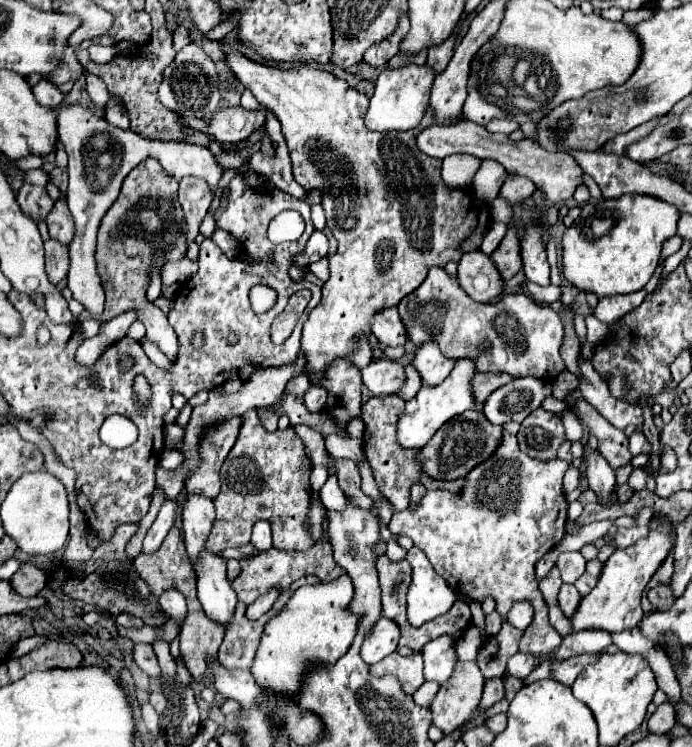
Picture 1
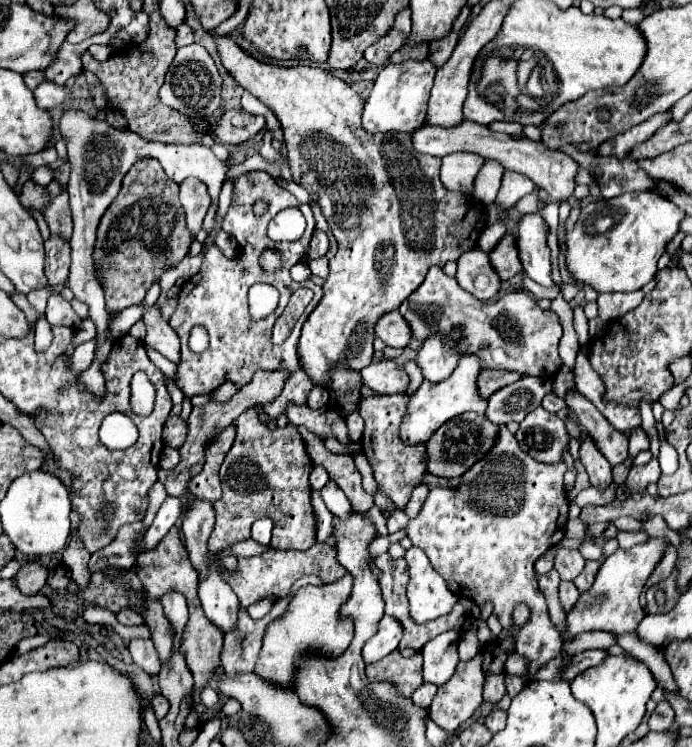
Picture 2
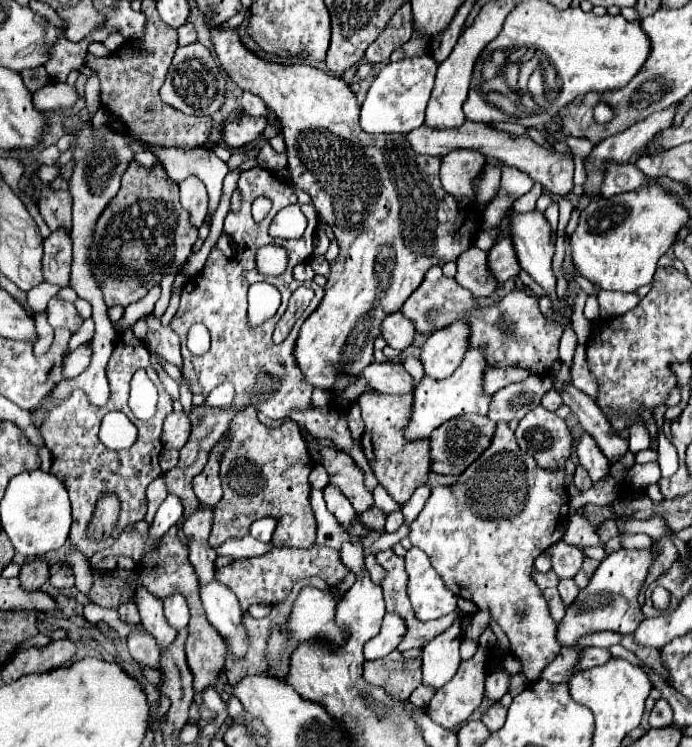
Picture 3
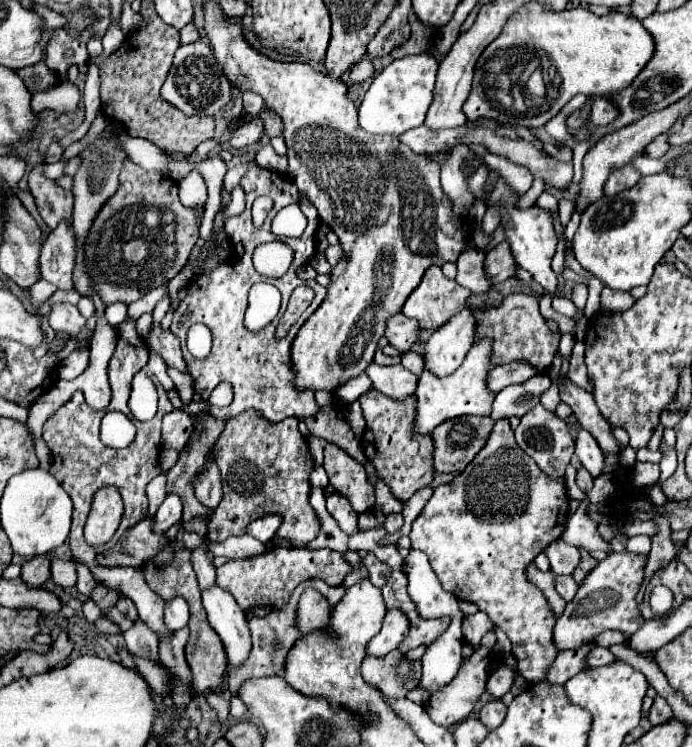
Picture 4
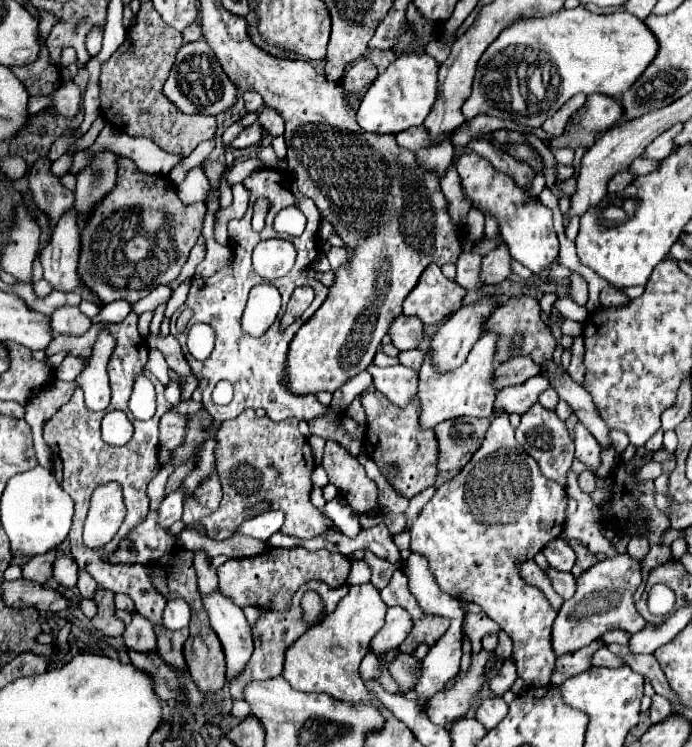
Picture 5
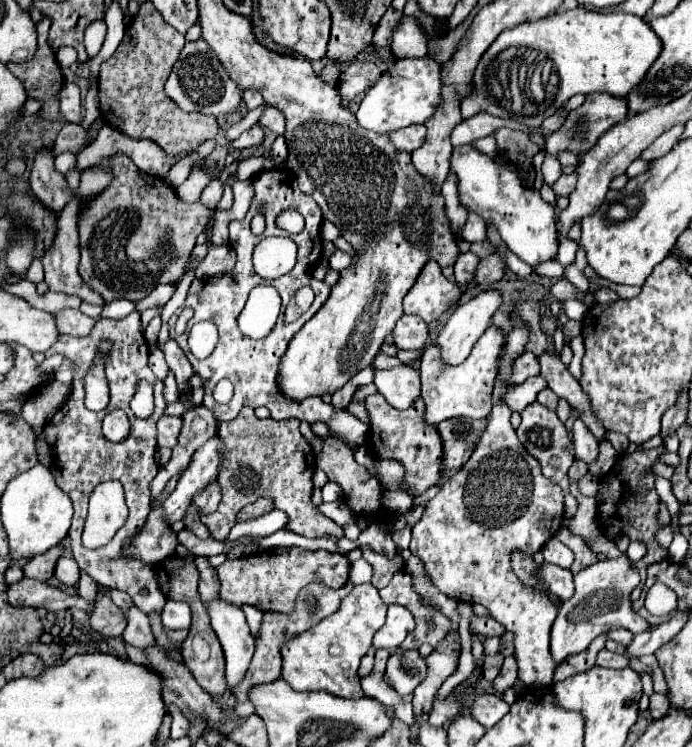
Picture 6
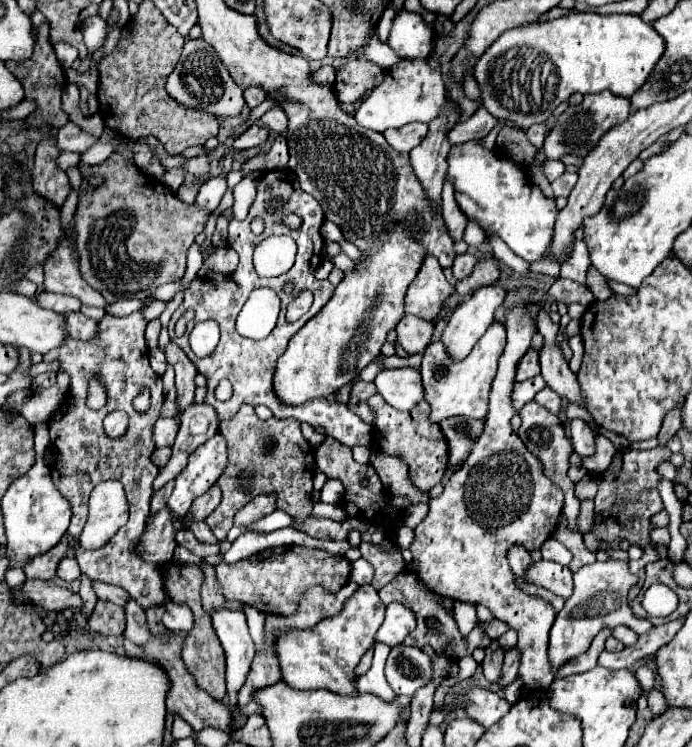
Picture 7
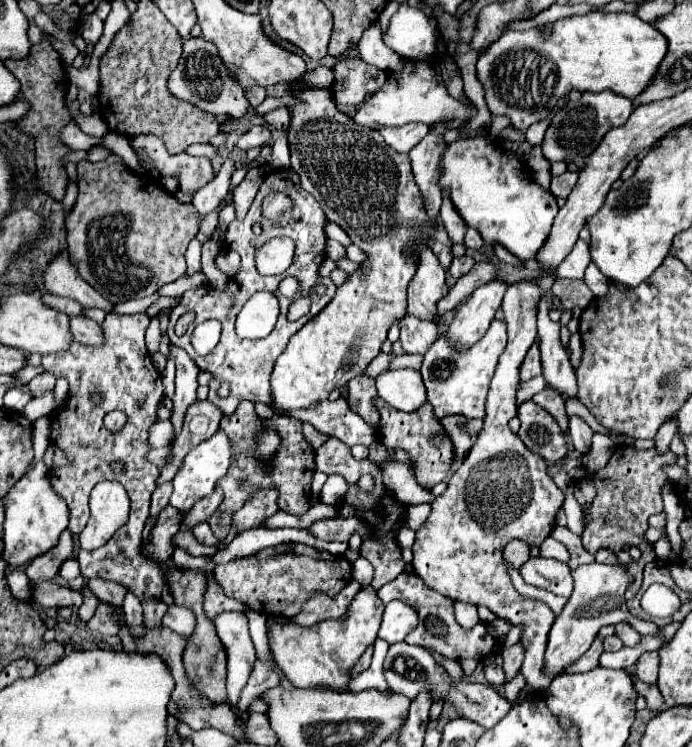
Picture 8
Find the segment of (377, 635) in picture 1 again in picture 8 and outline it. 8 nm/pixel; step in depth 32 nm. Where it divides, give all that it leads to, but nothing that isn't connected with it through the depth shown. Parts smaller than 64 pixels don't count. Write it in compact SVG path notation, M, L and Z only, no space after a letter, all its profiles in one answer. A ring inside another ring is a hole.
M394 600L386 604L378 638L386 640L388 644L402 642L406 634L410 634L416 628L416 624L418 624L416 612L412 612L412 608L408 608L408 604L404 604L402 600Z

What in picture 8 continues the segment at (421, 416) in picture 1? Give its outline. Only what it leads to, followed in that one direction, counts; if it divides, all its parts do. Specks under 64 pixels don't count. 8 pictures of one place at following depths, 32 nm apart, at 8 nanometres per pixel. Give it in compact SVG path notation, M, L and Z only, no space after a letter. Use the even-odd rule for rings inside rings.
M494 320L484 334L464 356L452 356L452 348L444 344L444 338L438 338L428 352L424 354L424 362L420 374L426 386L426 398L434 408L434 416L442 420L450 414L462 414L466 418L484 418L486 410L486 394L490 388L490 380L494 376L494 368L498 364L500 354L506 348L506 328L502 320Z

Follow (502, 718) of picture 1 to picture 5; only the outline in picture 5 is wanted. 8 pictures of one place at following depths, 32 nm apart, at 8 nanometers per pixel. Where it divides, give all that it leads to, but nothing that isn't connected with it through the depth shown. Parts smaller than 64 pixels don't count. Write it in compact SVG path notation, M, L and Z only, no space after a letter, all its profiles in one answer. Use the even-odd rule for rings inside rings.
M486 698L476 708L476 720L482 722L488 730L492 730L504 720L506 712L508 712L508 706L502 698Z

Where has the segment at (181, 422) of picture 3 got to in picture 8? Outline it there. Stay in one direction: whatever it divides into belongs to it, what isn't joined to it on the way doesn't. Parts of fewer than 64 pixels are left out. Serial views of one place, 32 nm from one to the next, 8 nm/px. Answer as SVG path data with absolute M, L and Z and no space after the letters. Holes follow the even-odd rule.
M169 419L155 422L152 432L150 432L150 444L152 444L152 448L166 446L168 438L172 438L172 436L174 436L174 428Z

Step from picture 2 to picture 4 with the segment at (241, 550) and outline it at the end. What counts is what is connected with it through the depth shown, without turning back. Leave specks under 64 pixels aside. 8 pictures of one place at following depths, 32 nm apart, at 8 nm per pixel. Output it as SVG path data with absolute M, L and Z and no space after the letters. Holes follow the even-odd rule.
M248 534L244 536L232 536L228 538L224 544L210 544L208 548L212 548L214 556L226 556L226 558L252 558L252 556L260 556L264 552L270 550L270 544L264 544Z

